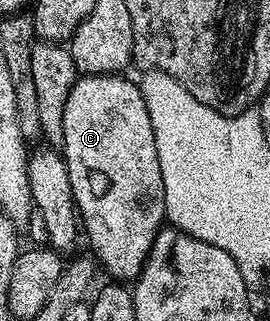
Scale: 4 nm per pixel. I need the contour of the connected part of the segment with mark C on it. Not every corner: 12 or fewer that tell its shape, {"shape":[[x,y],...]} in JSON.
{"shape":[[77,78],[62,154],[97,264],[134,281],[165,226],[148,103]]}

